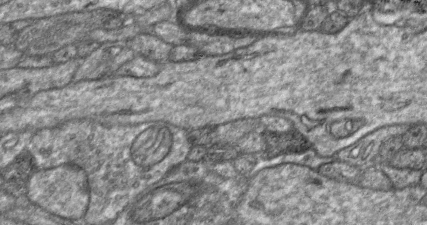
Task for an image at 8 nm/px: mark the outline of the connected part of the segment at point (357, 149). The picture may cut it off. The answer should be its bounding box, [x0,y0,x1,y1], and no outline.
[337,124,409,168]

